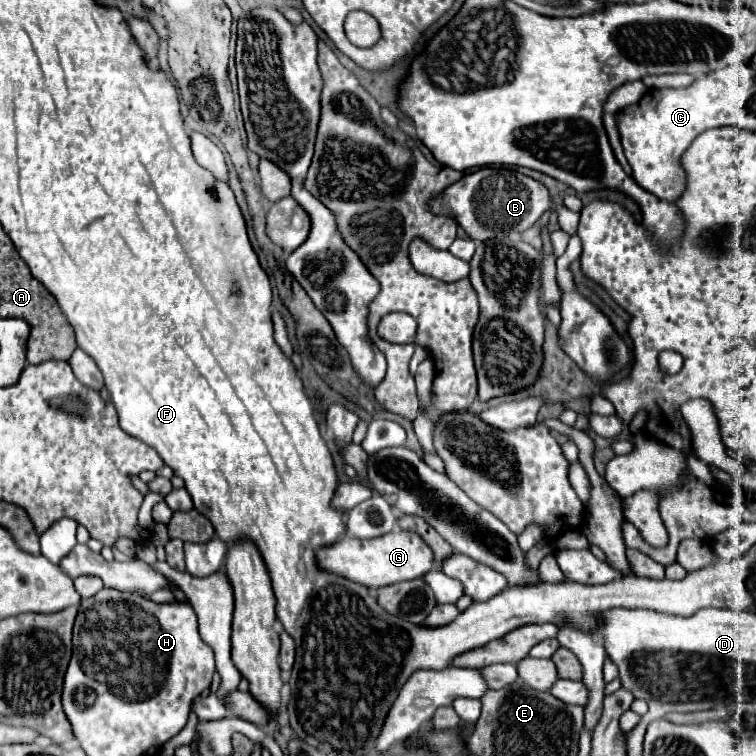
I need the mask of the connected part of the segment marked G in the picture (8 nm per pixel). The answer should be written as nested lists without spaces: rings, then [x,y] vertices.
[[[390,532],[386,536],[378,536],[372,540],[356,540],[350,536],[342,536],[338,542],[316,550],[318,568],[344,576],[356,584],[366,588],[390,586],[394,582],[422,578],[432,564],[432,550],[420,540],[420,536],[410,532]]]

